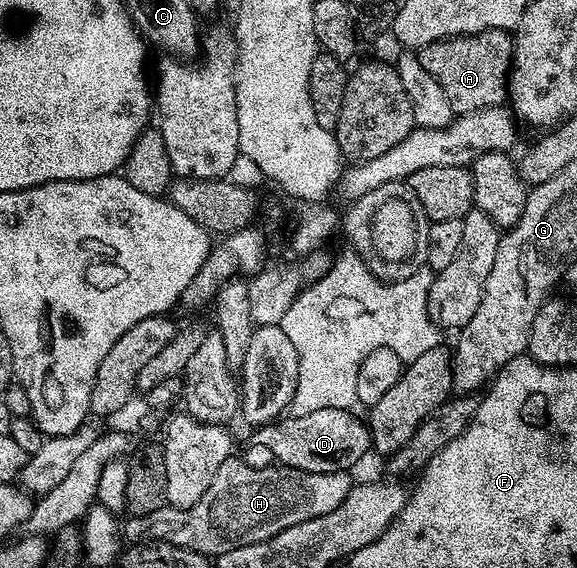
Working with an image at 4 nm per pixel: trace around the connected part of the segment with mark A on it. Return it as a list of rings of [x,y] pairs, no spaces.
[[[486,30],[476,34],[462,34],[460,38],[445,38],[418,51],[418,57],[429,76],[435,77],[445,90],[446,99],[456,115],[472,114],[487,106],[502,106],[508,101],[507,83],[511,72],[511,57],[515,43],[505,30]]]

